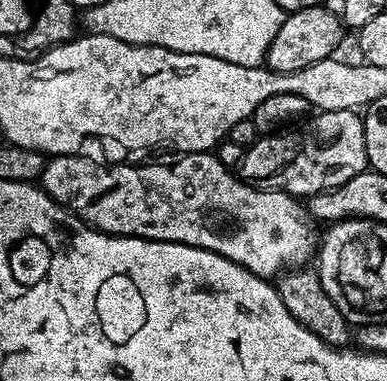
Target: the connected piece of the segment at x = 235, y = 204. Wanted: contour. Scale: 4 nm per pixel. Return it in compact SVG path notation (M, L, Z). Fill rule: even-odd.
M203 152L200 154L182 154L175 166L101 166L90 158L81 158L81 153L56 154L49 159L50 162L42 170L41 189L52 200L56 200L61 206L66 207L71 214L77 214L88 226L102 231L103 234L111 236L125 236L128 238L149 238L152 242L183 242L185 246L199 246L201 250L210 250L213 254L224 256L232 260L237 266L243 266L251 274L267 280L283 273L284 268L298 268L311 261L316 250L316 234L310 227L311 215L307 207L295 195L286 193L285 190L263 190L257 185L242 181L241 177L233 169L220 164L220 160L213 153Z

